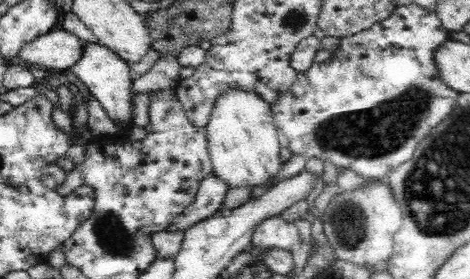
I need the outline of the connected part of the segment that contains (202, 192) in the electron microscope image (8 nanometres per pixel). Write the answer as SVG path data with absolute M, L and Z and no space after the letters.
M207 174L198 187L196 196L192 204L172 220L172 224L166 228L166 231L176 232L177 230L186 230L193 224L216 214L226 198L228 192L228 183L214 175Z

